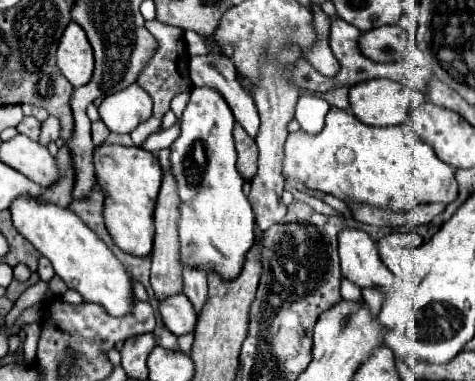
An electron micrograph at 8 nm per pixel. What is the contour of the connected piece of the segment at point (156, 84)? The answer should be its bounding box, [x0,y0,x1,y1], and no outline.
[130,19,194,145]

